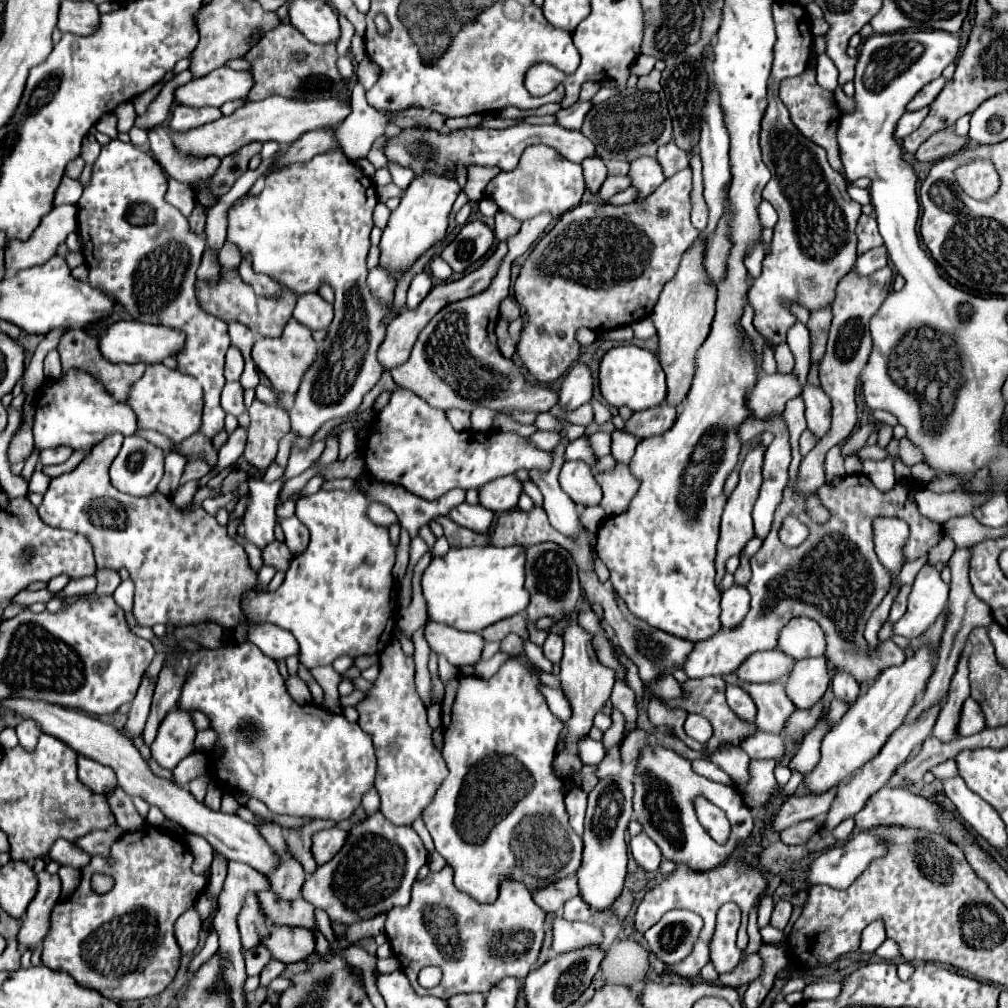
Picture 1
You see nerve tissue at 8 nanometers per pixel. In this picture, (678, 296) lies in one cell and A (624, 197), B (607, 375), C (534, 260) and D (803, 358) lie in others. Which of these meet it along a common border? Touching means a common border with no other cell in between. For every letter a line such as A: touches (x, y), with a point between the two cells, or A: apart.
A: apart
B: touches (664, 376)
C: touches (669, 280)
D: apart

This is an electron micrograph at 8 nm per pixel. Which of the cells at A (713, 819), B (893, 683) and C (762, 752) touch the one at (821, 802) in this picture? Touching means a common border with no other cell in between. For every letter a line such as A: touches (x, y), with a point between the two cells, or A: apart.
A: apart
B: touches (820, 793)
C: apart

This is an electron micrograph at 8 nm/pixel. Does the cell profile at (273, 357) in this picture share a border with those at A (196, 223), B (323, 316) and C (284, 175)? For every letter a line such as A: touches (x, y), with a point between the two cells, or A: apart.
A: apart
B: touches (302, 323)
C: touches (306, 369)

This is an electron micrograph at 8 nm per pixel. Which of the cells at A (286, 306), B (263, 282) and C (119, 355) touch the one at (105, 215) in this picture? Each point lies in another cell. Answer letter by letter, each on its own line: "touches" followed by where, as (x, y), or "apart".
A: touches (204, 309)
B: apart
C: touches (167, 327)

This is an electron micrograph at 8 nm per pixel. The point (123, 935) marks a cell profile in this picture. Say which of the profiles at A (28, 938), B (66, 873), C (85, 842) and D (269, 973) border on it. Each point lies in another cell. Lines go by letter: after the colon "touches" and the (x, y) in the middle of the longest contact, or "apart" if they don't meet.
A: touches (49, 923)
B: touches (75, 888)
C: touches (114, 841)
D: apart

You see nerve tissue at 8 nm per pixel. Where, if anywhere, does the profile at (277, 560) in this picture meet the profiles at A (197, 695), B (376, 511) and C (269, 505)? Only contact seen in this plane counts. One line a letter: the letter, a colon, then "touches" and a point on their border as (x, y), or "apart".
A: apart
B: apart
C: touches (268, 544)

